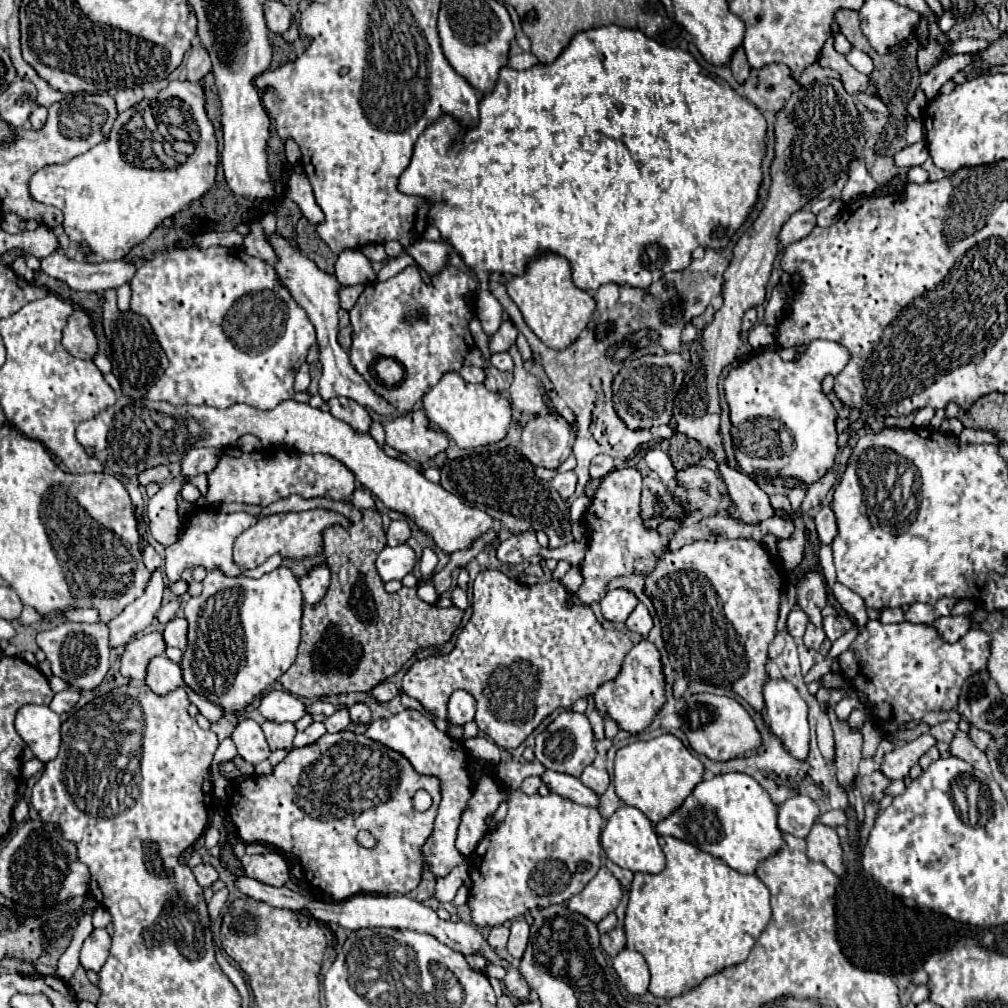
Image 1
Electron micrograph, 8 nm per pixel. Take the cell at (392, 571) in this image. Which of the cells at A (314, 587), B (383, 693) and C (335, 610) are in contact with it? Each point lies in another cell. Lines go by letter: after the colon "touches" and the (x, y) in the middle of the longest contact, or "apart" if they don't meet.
A: apart
B: apart
C: touches (376, 566)

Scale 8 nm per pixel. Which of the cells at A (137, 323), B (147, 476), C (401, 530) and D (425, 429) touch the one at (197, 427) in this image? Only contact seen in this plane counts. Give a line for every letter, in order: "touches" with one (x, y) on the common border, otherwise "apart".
A: touches (133, 400)
B: touches (152, 467)
C: touches (405, 518)
D: touches (408, 459)

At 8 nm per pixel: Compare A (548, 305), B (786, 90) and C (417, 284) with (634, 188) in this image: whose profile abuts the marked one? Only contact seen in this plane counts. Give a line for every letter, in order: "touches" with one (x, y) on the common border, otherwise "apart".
A: touches (558, 255)
B: touches (750, 101)
C: touches (476, 281)

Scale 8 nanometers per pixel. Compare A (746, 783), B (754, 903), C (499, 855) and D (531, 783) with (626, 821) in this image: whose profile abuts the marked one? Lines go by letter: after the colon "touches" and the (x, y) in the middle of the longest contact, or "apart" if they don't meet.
A: touches (654, 830)
B: touches (664, 857)
C: touches (600, 836)
D: apart

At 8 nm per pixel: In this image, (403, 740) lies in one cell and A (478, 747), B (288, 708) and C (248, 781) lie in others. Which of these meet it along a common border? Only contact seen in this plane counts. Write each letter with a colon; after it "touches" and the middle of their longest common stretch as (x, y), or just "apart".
A: touches (464, 749)
B: apart
C: touches (418, 773)

